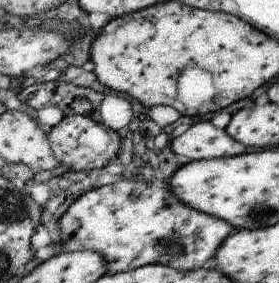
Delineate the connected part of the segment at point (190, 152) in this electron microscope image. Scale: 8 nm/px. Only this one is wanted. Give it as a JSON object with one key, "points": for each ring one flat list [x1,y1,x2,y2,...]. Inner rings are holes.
{"points":[[211,122,193,124,182,136,172,139,174,150,193,162,235,157,248,150,226,128,216,127]]}

